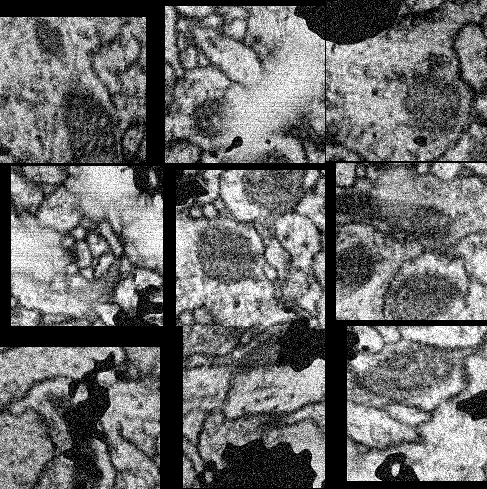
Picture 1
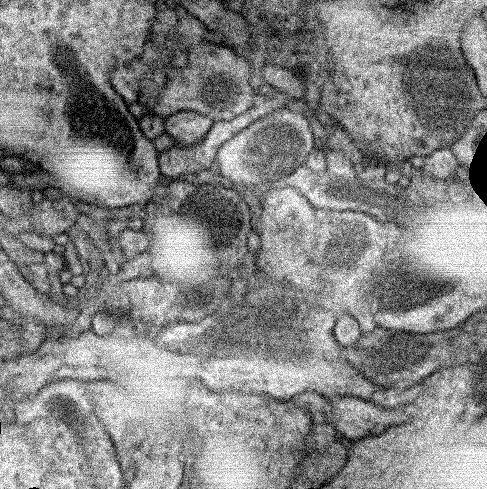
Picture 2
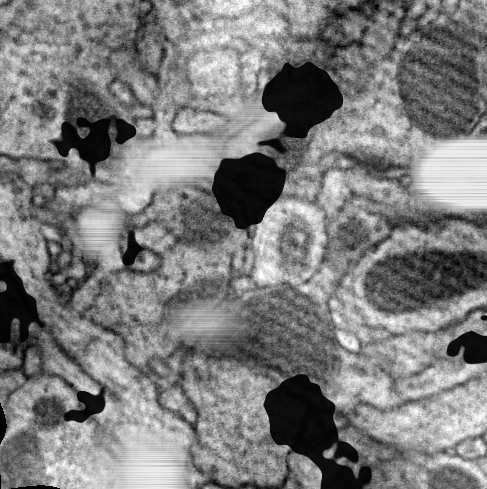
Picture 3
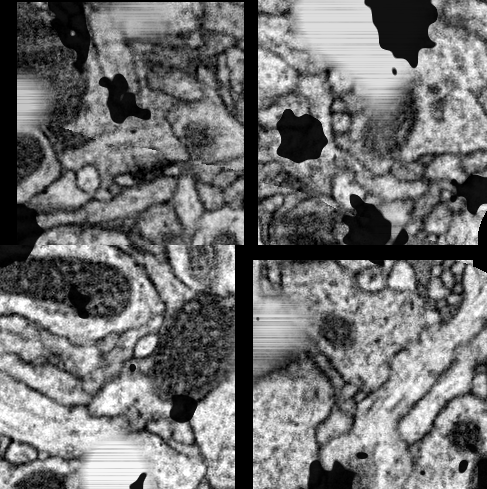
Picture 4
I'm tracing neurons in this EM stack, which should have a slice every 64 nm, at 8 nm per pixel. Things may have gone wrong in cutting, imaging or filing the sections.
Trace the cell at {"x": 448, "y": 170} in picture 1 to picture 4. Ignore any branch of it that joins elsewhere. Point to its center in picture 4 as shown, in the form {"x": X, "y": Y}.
{"x": 88, "y": 178}

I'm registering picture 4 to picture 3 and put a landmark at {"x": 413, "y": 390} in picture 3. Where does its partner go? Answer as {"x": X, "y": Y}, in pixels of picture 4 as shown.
{"x": 81, "y": 395}

